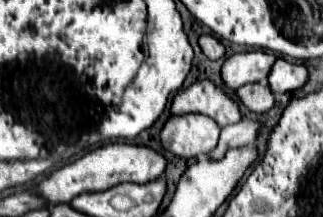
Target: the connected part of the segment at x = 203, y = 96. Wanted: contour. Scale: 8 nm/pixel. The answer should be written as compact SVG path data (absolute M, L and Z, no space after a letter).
M197 80L189 88L179 90L173 100L171 112L173 114L199 112L211 116L223 128L243 120L239 104L231 96L227 96L223 88L215 86L211 80Z

